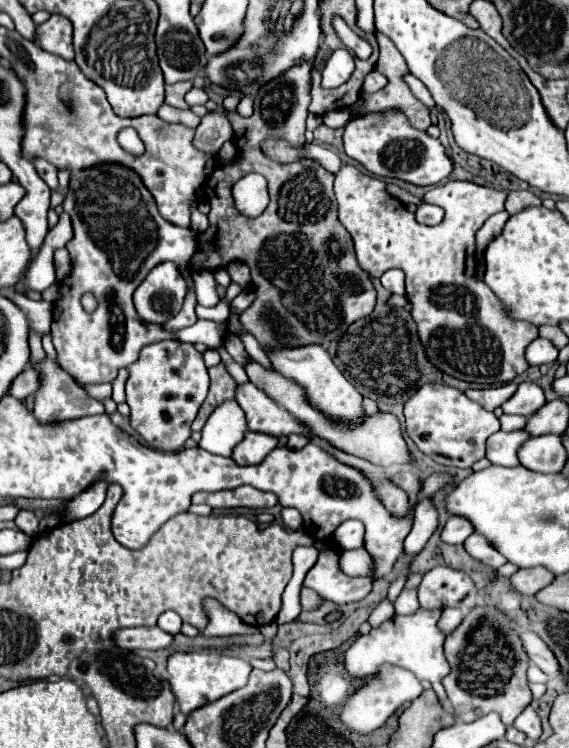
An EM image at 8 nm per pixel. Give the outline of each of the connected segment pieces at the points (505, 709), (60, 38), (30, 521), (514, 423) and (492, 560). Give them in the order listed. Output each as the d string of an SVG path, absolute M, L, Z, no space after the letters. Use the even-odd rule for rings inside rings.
M493 606L473 608L463 622L447 636L445 656L451 672L443 680L453 714L463 722L473 722L489 712L499 712L503 724L511 726L513 720L531 704L531 690L527 682L527 652L515 628L515 622ZM483 692L497 692L483 696Z
M53 14L45 24L37 28L37 44L47 52L53 52L65 60L73 60L73 44L71 44L73 26L71 22L61 16Z
M21 510L21 512L17 514L17 518L15 518L15 524L17 524L25 534L35 536L35 534L37 534L37 528L39 528L39 518L37 518L33 512L29 512L29 510Z
M503 414L500 418L501 429L510 432L517 430L517 428L523 428L525 426L525 416Z
M477 532L471 534L471 536L465 540L465 550L467 550L475 560L481 560L483 564L487 564L487 566L493 568L493 570L497 570L499 566L503 566L503 564L507 562L507 558L505 558L501 552L497 552L487 538L477 536Z

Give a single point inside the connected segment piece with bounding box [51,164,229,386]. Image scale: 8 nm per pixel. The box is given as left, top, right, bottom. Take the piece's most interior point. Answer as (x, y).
(119, 236)

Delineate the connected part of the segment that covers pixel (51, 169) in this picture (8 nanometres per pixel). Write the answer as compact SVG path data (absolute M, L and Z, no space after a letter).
M33 160L33 164L35 164L35 170L37 170L37 174L43 178L43 182L49 186L49 188L57 188L59 184L57 184L57 168L51 164L51 162L47 162L47 160Z

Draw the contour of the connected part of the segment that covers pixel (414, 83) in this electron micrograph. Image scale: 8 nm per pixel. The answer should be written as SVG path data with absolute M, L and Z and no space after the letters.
M407 74L405 76L405 82L409 84L409 88L411 88L411 92L427 106L427 108L433 108L435 106L435 102L431 100L431 94L427 92L427 88L425 88L425 84L421 84L419 80L415 80L415 76L413 74Z

